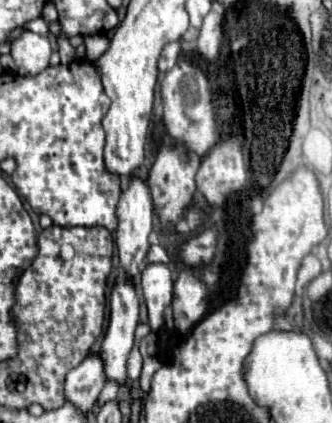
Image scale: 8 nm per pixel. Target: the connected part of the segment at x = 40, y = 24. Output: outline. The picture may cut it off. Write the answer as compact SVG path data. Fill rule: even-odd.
M35 18L35 20L29 20L27 24L23 24L21 26L23 30L31 30L31 32L37 32L37 34L43 34L43 36L47 36L47 32L49 32L49 28L47 28L47 24L45 24L45 20L43 18Z

